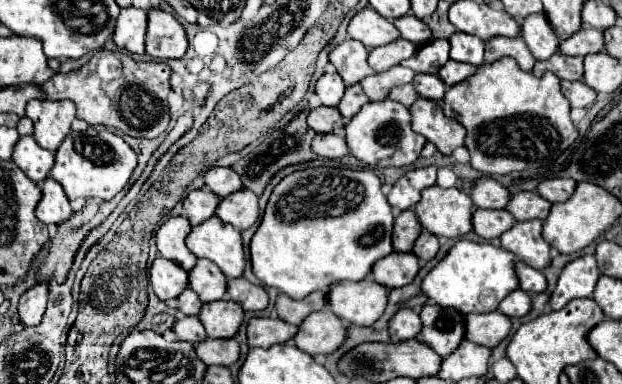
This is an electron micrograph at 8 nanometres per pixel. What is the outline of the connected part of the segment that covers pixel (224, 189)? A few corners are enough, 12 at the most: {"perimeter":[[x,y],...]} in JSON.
{"perimeter":[[233,168],[205,172],[205,184],[221,198],[243,188]]}

